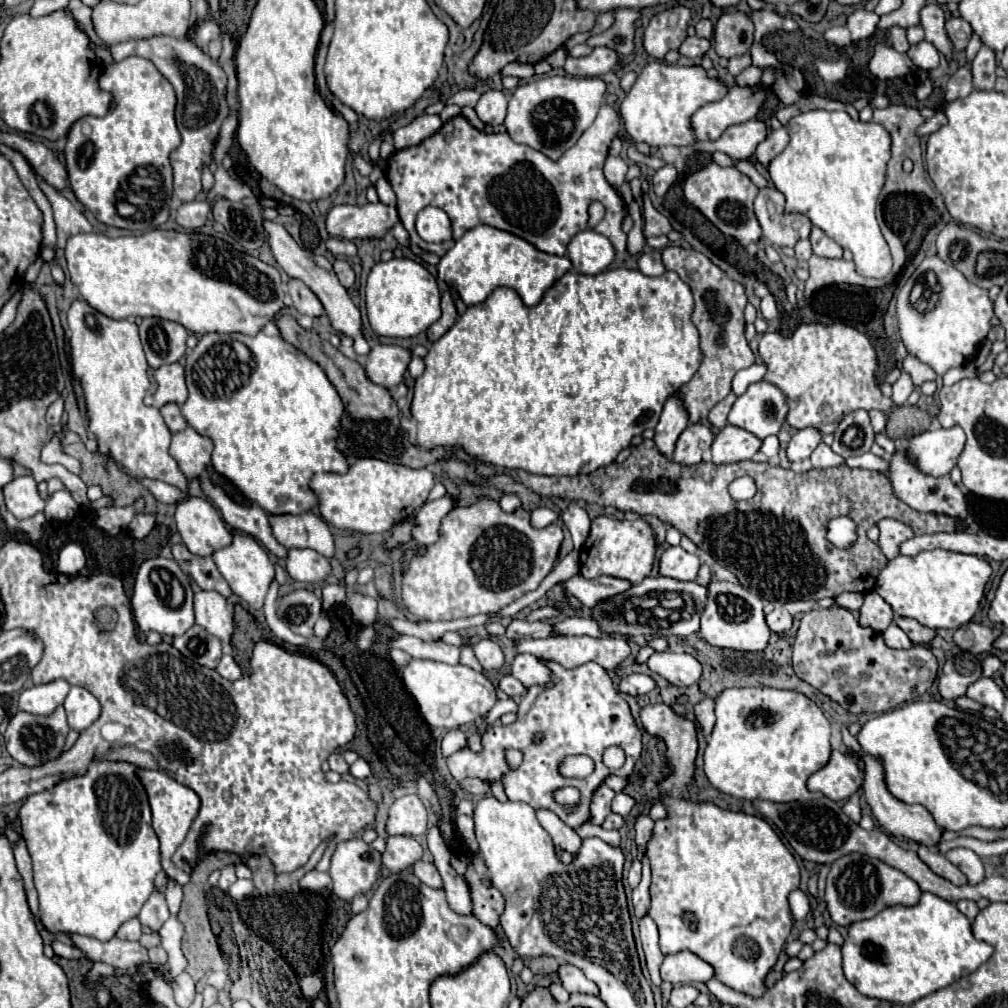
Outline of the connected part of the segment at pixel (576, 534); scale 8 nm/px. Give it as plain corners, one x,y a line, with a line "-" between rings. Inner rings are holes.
569,504
567,510
563,512
563,522
567,524
567,528
571,530
573,536
573,544
577,546
577,550
583,546
585,538
589,536
589,516
585,512
585,508
577,506
577,504

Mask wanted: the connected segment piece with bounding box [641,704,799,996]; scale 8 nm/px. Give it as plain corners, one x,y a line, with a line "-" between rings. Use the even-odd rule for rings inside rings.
653,704
641,708
641,724
647,734
665,742
669,770
669,774
657,782
661,794
659,800
667,810
667,818
655,820
653,836
647,842
647,856
653,872
649,916
659,928
661,952
675,954
681,950
691,950
717,970
715,978
725,986
751,996
761,996
765,992
763,980
777,962
793,926
787,896
799,886
797,862
767,820
745,812
723,810
711,802
697,804
689,800
687,786
695,774
695,758
699,748
695,722
677,716
667,704

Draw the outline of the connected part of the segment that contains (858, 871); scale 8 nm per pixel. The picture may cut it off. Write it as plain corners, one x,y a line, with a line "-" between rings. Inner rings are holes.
847,854
835,860
827,874
827,890
825,904
835,924
849,926
855,920
865,920
879,914
883,908
893,904
917,904
921,896
921,888
897,868
881,862
879,858
865,854

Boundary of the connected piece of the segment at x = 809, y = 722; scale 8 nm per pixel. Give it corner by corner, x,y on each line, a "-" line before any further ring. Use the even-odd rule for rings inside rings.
727,688
721,696
715,698
715,714
717,722
713,734
705,748
705,774
709,782
741,800
771,800
771,802
795,802
795,800
810,800
815,794
807,790
807,778
823,768
831,758
831,726
819,706
811,702
807,696
789,690
775,688
-
755,712
769,712
765,716
765,724
753,726
749,718

